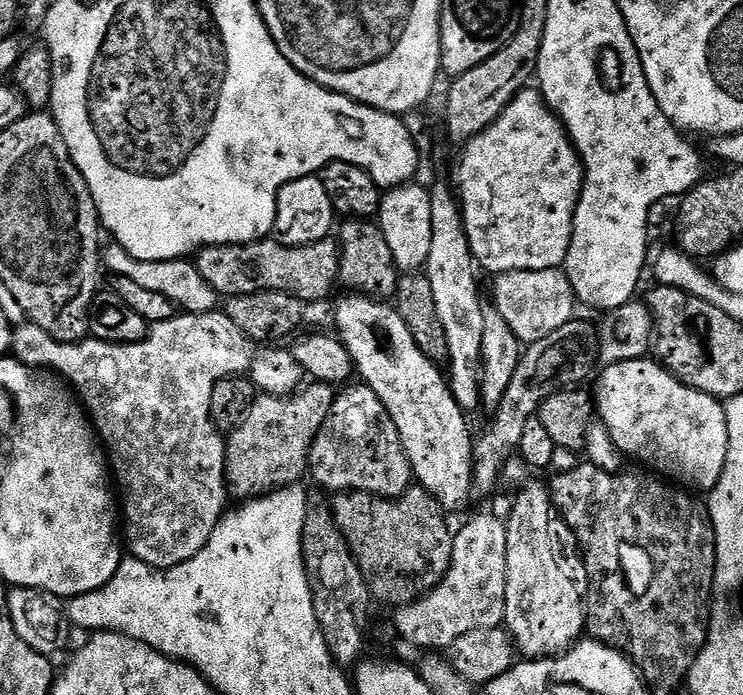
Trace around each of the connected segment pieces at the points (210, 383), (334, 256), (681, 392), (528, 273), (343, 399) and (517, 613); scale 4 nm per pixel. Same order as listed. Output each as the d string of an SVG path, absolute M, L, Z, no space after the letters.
M217 310L215 312L198 312L195 314L177 314L173 320L167 320L166 322L158 322L157 324L151 325L148 329L147 336L143 340L134 342L133 344L111 344L110 342L102 342L101 340L93 340L91 338L85 338L78 344L67 344L66 342L58 342L50 334L46 334L46 330L42 330L38 325L31 322L25 322L15 329L12 333L12 352L14 353L15 359L21 360L23 364L28 365L33 370L51 370L55 375L63 378L71 387L74 389L75 395L82 401L93 425L95 431L98 433L99 439L102 441L103 447L106 449L107 459L110 461L111 471L114 473L115 483L124 491L124 500L122 496L122 520L128 523L128 540L126 536L126 548L128 548L133 557L142 562L146 562L152 568L173 568L178 566L182 562L190 562L190 558L194 558L194 554L198 554L198 550L202 550L202 546L206 546L206 542L210 542L210 534L214 534L214 530L220 524L220 519L226 514L226 509L229 507L228 500L230 501L230 493L228 491L228 475L226 474L226 450L224 449L226 440L223 435L217 434L216 427L213 426L211 419L208 415L208 399L210 394L214 394L214 386L222 378L227 376L239 376L247 373L252 367L252 359L256 356L257 349L254 347L253 341L248 339L246 334L242 334L238 330L238 326L234 326L234 322L230 322L227 311Z
M275 238L255 240L252 244L210 244L195 253L194 263L198 274L202 274L221 297L282 290L312 306L338 288L340 246L332 238L313 244L281 244Z
M655 358L609 364L603 371L594 387L594 408L606 430L610 430L616 449L625 457L649 464L653 473L685 489L711 493L726 466L725 405L714 396L681 384Z
M560 268L550 270L518 270L517 272L501 272L492 284L491 303L496 305L498 313L506 320L510 330L520 340L521 345L527 346L554 334L554 330L562 330L577 315L578 301L570 286L568 273Z
M345 387L337 395L336 404L330 406L330 414L314 438L310 476L322 487L332 488L333 493L372 492L399 498L413 487L414 477L398 430L374 390L352 387Z
M529 479L515 493L512 513L508 515L506 530L506 614L503 627L507 629L521 657L547 660L567 652L586 632L586 597L588 569L576 543L576 535L554 506L547 483Z

